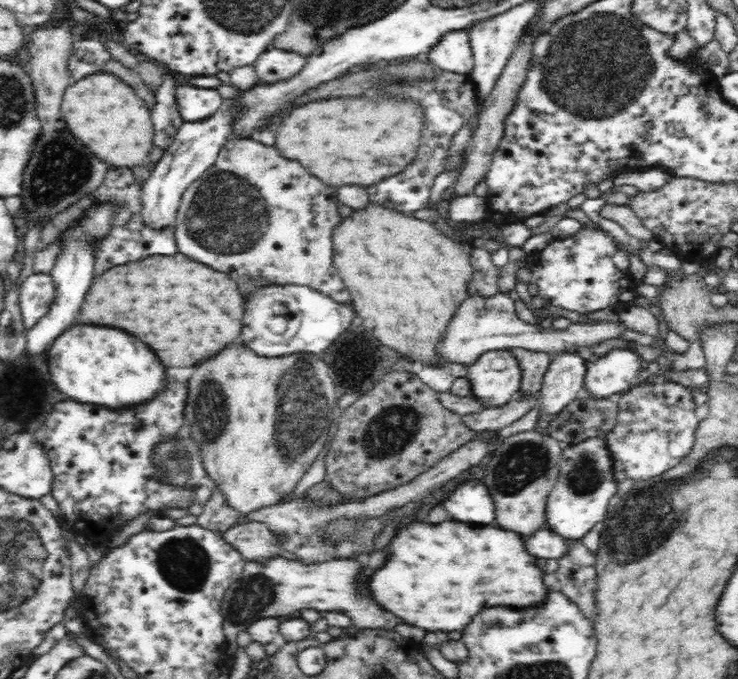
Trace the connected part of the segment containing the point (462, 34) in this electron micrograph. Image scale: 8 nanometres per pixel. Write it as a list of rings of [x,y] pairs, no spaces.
[[[456,29],[447,32],[426,56],[434,60],[444,71],[469,75],[475,64],[470,30]]]

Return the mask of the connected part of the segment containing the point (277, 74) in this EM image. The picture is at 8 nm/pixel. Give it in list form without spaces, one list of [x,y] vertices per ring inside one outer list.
[[[274,47],[262,52],[251,67],[257,82],[270,84],[298,72],[306,59],[307,57],[294,50]]]

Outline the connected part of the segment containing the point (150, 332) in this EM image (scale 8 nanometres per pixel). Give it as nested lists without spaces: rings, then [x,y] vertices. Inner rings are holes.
[[[174,254],[148,256],[140,262],[122,264],[94,276],[74,322],[126,330],[144,340],[154,352],[158,352],[166,366],[190,366],[194,364],[194,360],[200,360],[202,356],[214,352],[218,344],[226,344],[226,340],[240,336],[242,314],[242,296],[238,294],[234,284],[230,284],[230,278],[226,274],[206,268],[206,264],[198,264],[182,254]]]

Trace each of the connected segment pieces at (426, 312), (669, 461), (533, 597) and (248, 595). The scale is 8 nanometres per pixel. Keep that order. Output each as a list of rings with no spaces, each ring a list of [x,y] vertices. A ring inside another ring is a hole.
[[[372,200],[361,207],[341,208],[340,220],[333,225],[330,230],[331,259],[349,291],[357,316],[363,320],[362,328],[384,345],[398,349],[400,354],[431,364],[437,338],[446,328],[452,311],[468,295],[466,284],[473,277],[473,266],[467,242],[442,234],[434,224],[411,213]]]
[[[635,382],[630,388],[615,397],[617,415],[614,426],[601,436],[607,454],[611,458],[612,468],[620,466],[626,478],[630,480],[648,480],[658,476],[660,472],[678,464],[691,447],[693,432],[697,427],[698,418],[694,413],[695,406],[691,403],[688,388],[678,382]]]
[[[458,522],[432,524],[412,524],[404,528],[396,542],[392,544],[392,560],[374,574],[374,594],[390,612],[404,618],[408,624],[420,626],[428,632],[462,632],[472,620],[486,608],[538,608],[546,604],[550,588],[546,584],[546,570],[538,566],[538,558],[530,554],[528,542],[510,530],[492,526],[466,526]]]
[[[278,557],[264,566],[247,561],[244,570],[241,580],[225,596],[223,613],[228,624],[248,626],[262,617],[291,617],[300,608],[316,608],[321,612],[337,610],[350,617],[351,624],[362,628],[382,628],[388,622],[388,610],[376,602],[370,590],[372,570],[354,557],[328,558],[311,564]]]

